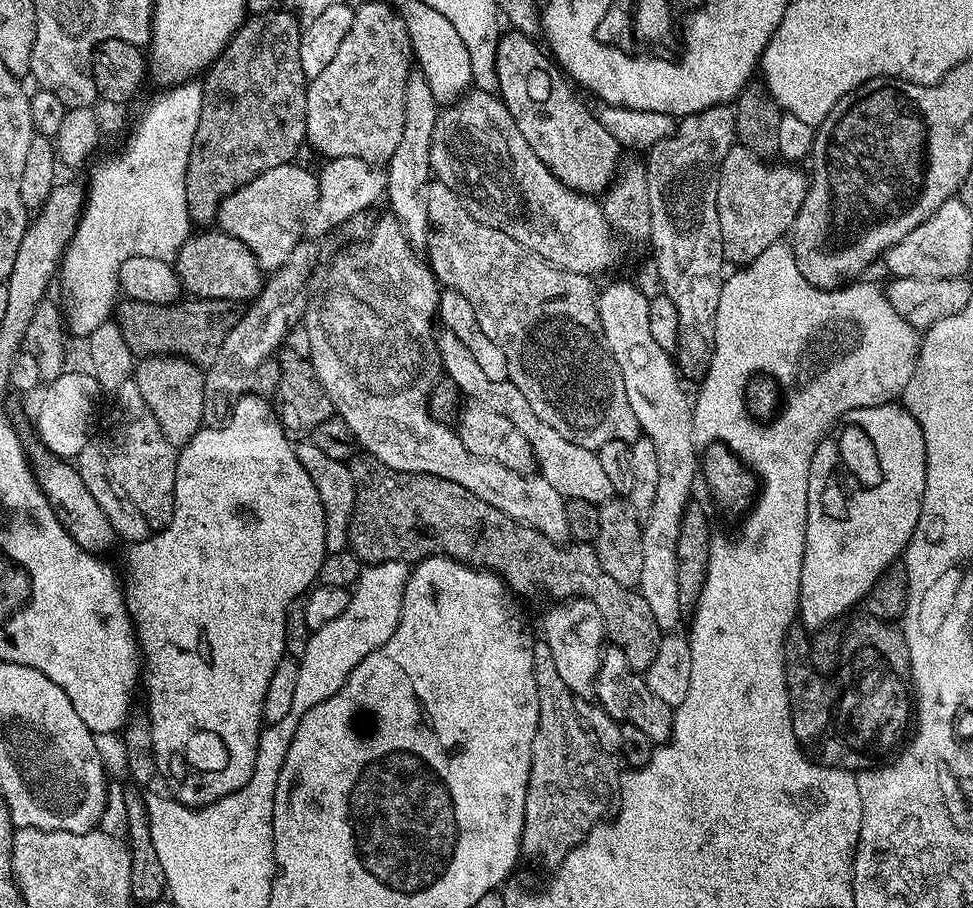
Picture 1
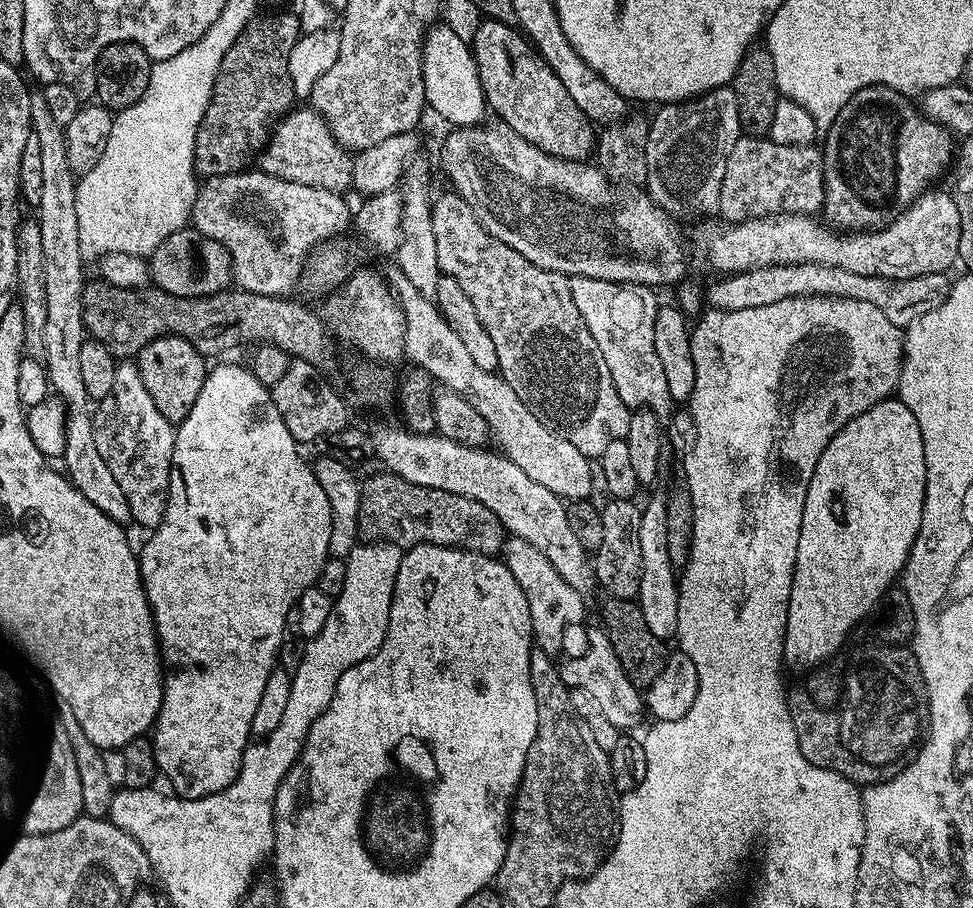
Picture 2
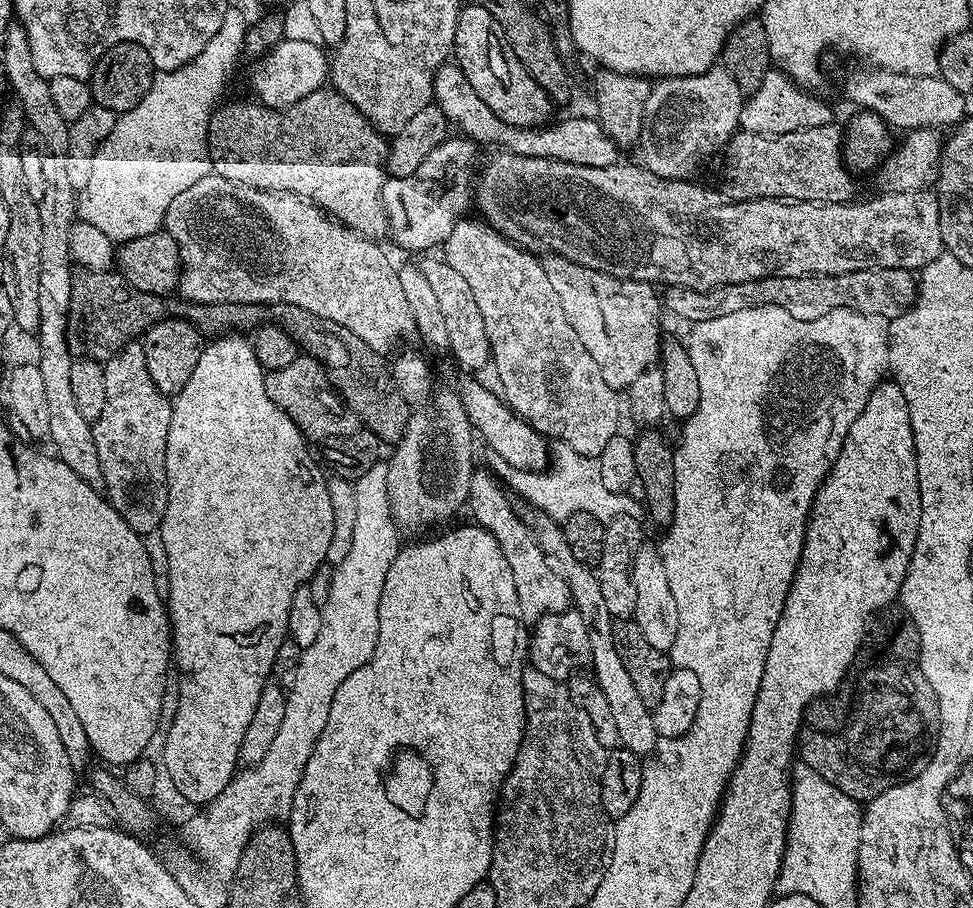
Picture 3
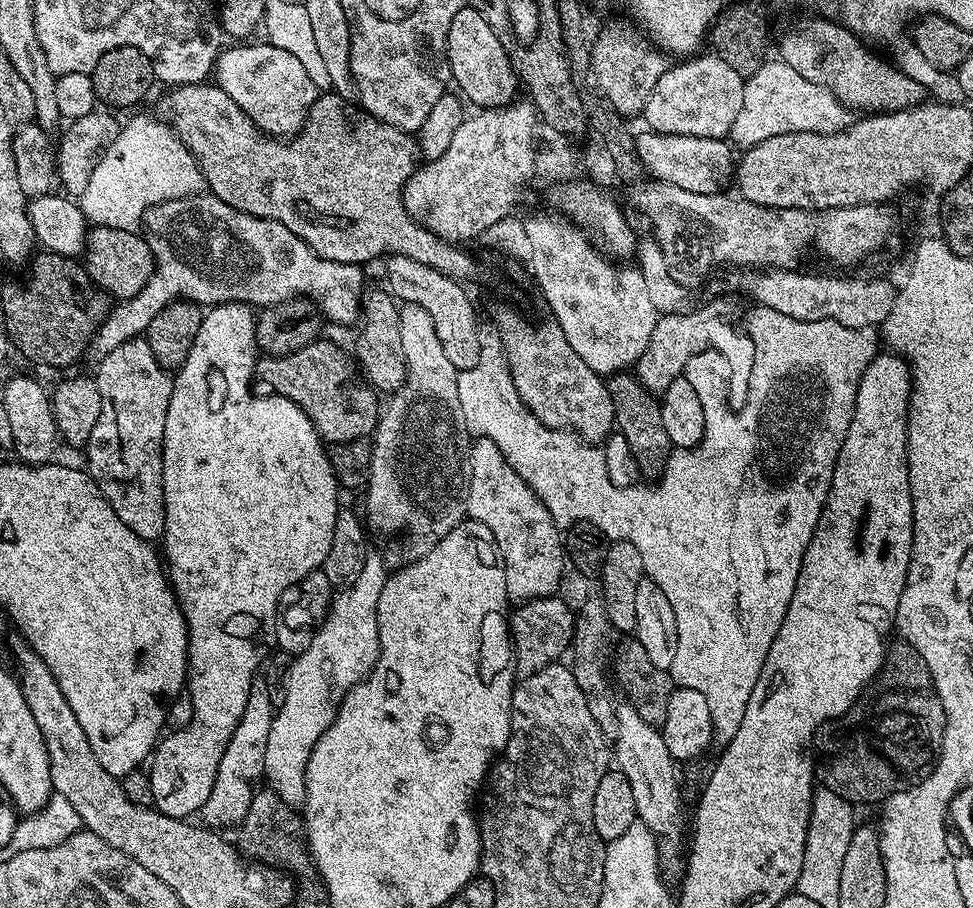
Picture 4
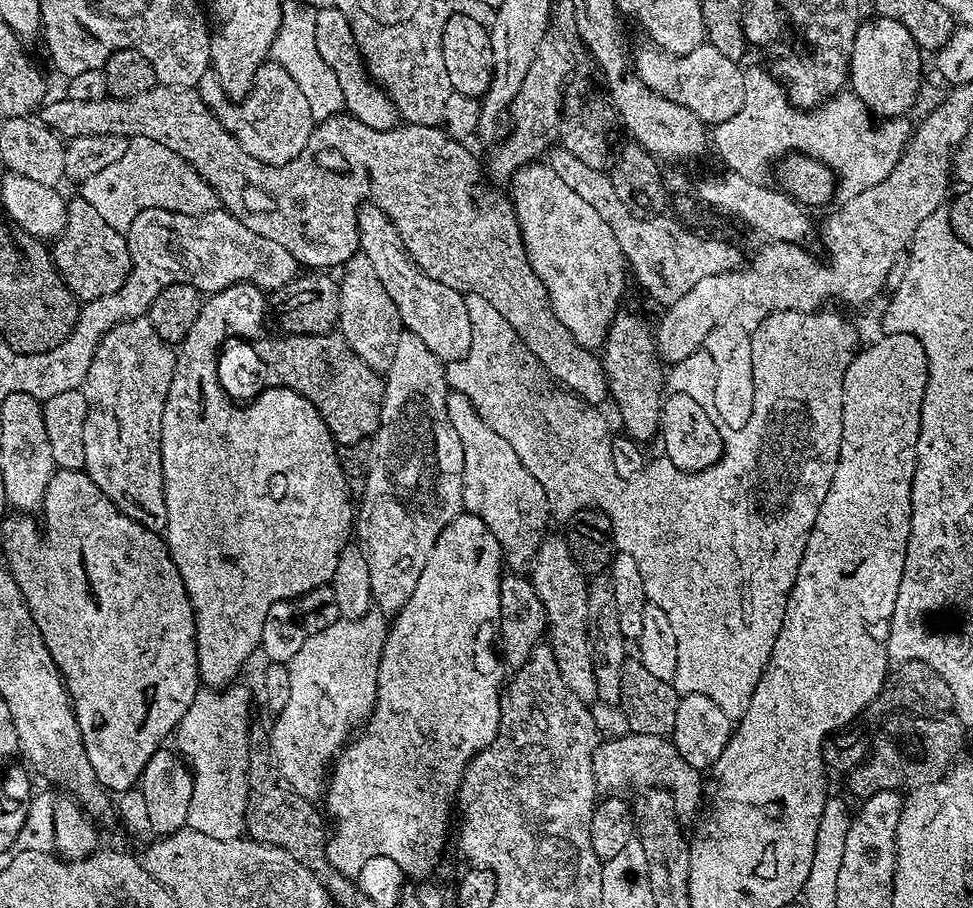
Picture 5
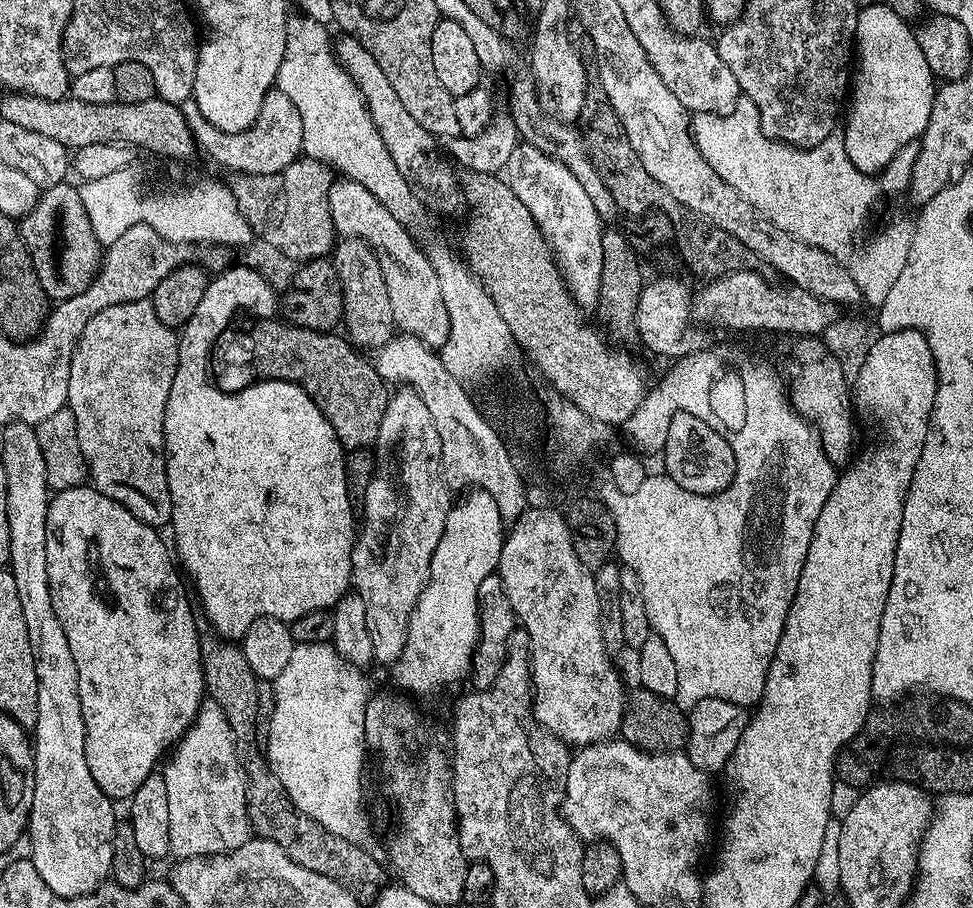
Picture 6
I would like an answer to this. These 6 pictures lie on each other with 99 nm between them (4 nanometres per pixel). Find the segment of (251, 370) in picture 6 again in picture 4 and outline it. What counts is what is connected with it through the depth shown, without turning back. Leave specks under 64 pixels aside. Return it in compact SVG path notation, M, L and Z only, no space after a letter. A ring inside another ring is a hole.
M321 338L310 342L310 346L302 346L302 350L294 350L294 354L285 356L261 355L256 361L255 375L265 384L265 389L271 390L275 395L294 402L310 418L310 422L316 427L316 433L320 439L329 445L342 442L354 442L371 437L376 430L376 424L382 415L382 404L376 401L378 392L368 380L358 371L353 357L348 356L332 340Z

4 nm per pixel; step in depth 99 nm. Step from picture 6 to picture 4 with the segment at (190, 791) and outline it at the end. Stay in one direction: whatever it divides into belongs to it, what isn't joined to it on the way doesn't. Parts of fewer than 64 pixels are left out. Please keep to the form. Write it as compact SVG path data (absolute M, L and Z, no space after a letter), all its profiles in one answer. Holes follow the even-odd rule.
M257 679L250 690L250 698L246 702L246 710L218 762L218 772L214 778L213 789L200 808L199 819L213 830L231 829L239 826L242 818L246 818L246 810L252 801L252 793L256 779L261 779L266 758L266 742L270 742L270 726L274 715L274 701L264 679Z

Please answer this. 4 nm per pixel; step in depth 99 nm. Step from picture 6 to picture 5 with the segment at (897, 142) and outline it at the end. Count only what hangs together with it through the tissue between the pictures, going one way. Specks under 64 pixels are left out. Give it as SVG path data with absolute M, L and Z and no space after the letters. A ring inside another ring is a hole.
M881 16L871 19L865 19L854 34L852 61L848 67L850 88L873 117L900 118L916 100L922 53L902 22Z

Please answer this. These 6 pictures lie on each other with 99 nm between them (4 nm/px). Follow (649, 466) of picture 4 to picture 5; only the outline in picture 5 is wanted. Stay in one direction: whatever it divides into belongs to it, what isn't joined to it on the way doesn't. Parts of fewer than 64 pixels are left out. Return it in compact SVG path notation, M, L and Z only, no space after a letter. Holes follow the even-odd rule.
M617 312L610 322L599 358L604 366L604 377L608 380L611 403L616 403L616 412L624 427L623 435L637 442L655 441L660 431L660 406L666 395L666 372L656 354L650 324L648 328L647 322L636 312Z

